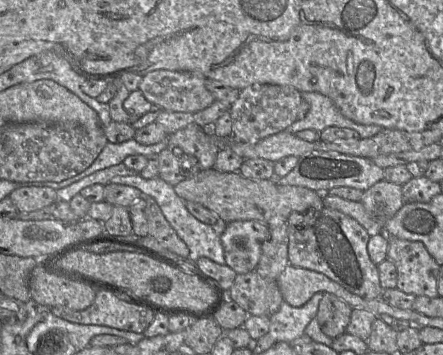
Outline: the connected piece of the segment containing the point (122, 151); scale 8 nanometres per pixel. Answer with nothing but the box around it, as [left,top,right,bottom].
[21,138,166,190]

